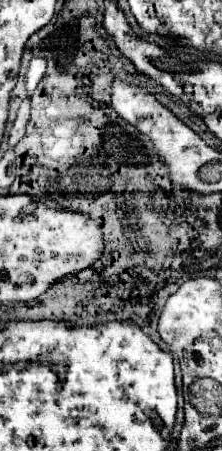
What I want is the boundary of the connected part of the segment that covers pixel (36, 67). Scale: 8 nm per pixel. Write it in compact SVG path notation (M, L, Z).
M34 57L34 59L30 61L28 73L26 73L26 91L28 91L28 93L32 93L32 91L36 89L38 81L40 81L42 75L44 75L44 71L46 71L46 61L40 59L40 57Z

